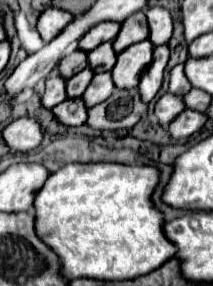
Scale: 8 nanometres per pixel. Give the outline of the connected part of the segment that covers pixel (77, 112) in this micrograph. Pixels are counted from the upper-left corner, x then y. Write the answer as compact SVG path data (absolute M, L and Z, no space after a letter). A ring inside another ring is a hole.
M67 98L53 108L57 120L65 126L81 126L87 122L87 108L83 98Z

